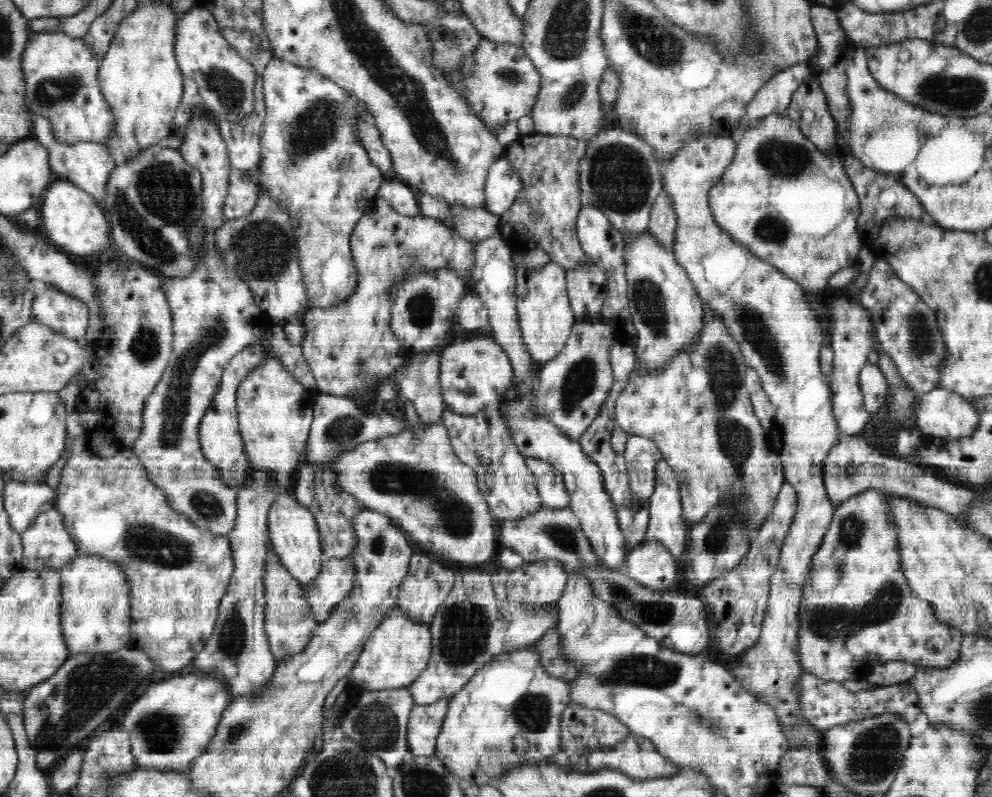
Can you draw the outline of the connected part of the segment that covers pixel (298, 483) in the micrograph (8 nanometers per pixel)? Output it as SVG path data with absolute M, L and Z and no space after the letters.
M301 464L294 474L294 484L292 495L295 500L314 513L323 556L331 559L350 557L350 554L354 554L358 539L354 535L352 518L365 509L364 504L361 504L352 494L341 490L339 484L336 483L334 470L322 465L321 468L318 465L312 468L312 464Z

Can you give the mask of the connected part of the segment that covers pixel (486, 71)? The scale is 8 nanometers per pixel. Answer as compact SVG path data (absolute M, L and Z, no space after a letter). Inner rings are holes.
M482 38L462 67L464 91L468 93L466 103L471 113L482 119L490 131L493 132L505 122L530 115L540 92L540 73L524 49Z

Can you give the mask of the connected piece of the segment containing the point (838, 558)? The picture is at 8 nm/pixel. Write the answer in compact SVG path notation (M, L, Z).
M866 490L866 492L852 496L852 498L840 503L840 506L835 507L832 522L824 534L824 540L812 558L810 574L808 574L808 581L804 582L800 612L798 612L798 618L800 618L798 659L800 659L800 665L804 667L806 673L824 679L824 681L843 682L862 679L871 673L875 666L895 660L911 662L914 666L922 668L946 668L952 666L952 663L959 657L964 634L935 618L933 607L912 592L902 569L900 569L900 549L898 549L898 541L896 541L896 531L892 527L890 517L888 517L891 496L894 495L889 495L884 490Z

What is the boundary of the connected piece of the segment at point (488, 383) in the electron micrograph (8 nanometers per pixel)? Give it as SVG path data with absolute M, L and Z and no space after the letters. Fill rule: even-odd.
M490 337L457 339L442 348L440 356L440 387L446 407L458 414L471 415L488 405L500 402L515 380L510 358L504 349Z

